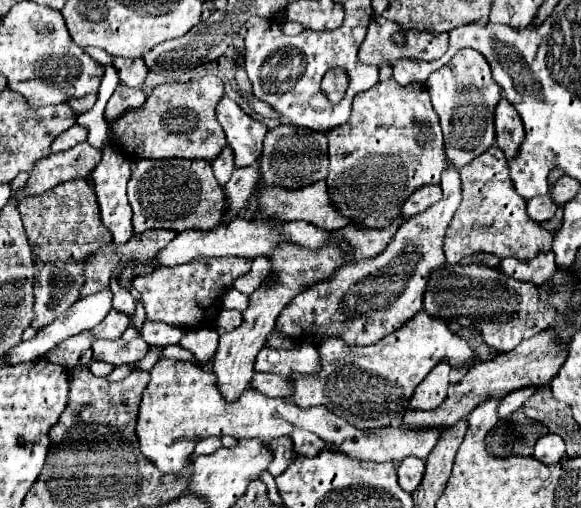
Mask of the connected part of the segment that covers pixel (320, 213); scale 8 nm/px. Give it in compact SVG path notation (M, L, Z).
M325 180L301 190L279 192L279 188L275 188L275 192L263 192L263 212L279 216L283 222L305 220L321 230L339 230L351 222L351 218L339 214L331 204Z

